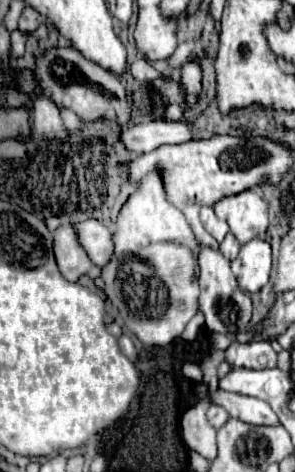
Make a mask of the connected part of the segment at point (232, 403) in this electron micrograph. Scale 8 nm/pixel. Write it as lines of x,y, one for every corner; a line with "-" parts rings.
217,389
211,397
213,397
213,403
225,407
231,417
241,419
243,423
279,425
279,419
275,415
275,411
261,399
247,397
247,395
237,395
237,393
227,393
223,389

